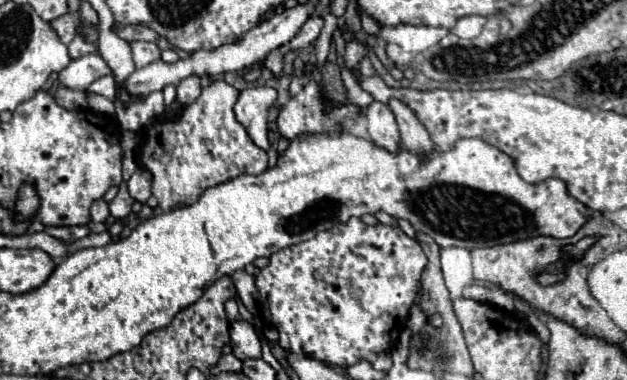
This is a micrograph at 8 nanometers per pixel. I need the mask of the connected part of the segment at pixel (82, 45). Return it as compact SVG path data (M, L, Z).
M78 30L78 34L74 36L74 40L68 44L70 58L78 58L78 56L82 56L82 54L86 54L86 52L96 52L96 50L98 50L98 46L84 42L84 38L80 36L80 30Z

